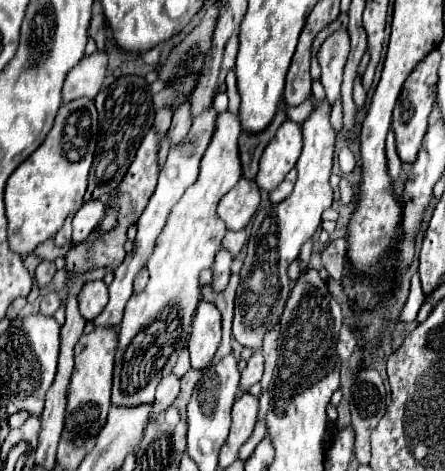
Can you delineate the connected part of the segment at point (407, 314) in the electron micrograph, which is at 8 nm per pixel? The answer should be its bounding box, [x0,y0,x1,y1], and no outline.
[399,273,425,323]

